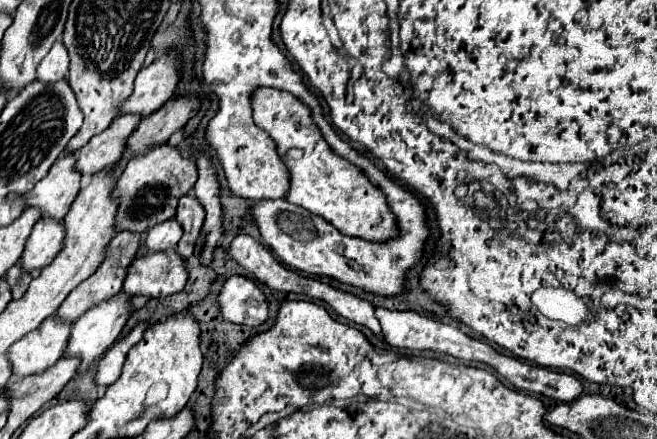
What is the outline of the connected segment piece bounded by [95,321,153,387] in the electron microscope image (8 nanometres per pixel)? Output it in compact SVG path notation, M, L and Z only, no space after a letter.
M139 321L121 341L117 341L117 343L103 355L103 359L101 359L99 365L97 365L97 377L95 377L97 385L105 385L105 387L107 387L107 385L111 385L111 383L115 383L115 381L119 379L121 367L123 367L123 361L125 361L129 349L131 349L135 343L141 341L143 333L145 333L151 325L153 325L151 321Z

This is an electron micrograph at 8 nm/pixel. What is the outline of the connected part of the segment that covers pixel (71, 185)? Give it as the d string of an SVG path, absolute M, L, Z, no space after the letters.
M61 155L49 173L31 191L25 195L9 193L7 197L21 197L25 201L25 207L37 207L41 211L41 217L61 221L79 193L81 175L75 171L75 159L75 155Z

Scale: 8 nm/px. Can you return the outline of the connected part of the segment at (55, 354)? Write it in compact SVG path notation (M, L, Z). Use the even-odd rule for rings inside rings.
M55 317L45 319L39 329L27 333L7 351L13 375L27 377L47 371L47 367L55 365L63 357L69 333L69 323L63 323Z

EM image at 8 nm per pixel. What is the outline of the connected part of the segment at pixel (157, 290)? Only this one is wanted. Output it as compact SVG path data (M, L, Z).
M149 253L133 259L123 281L123 291L145 297L167 297L185 287L185 261L175 253Z

